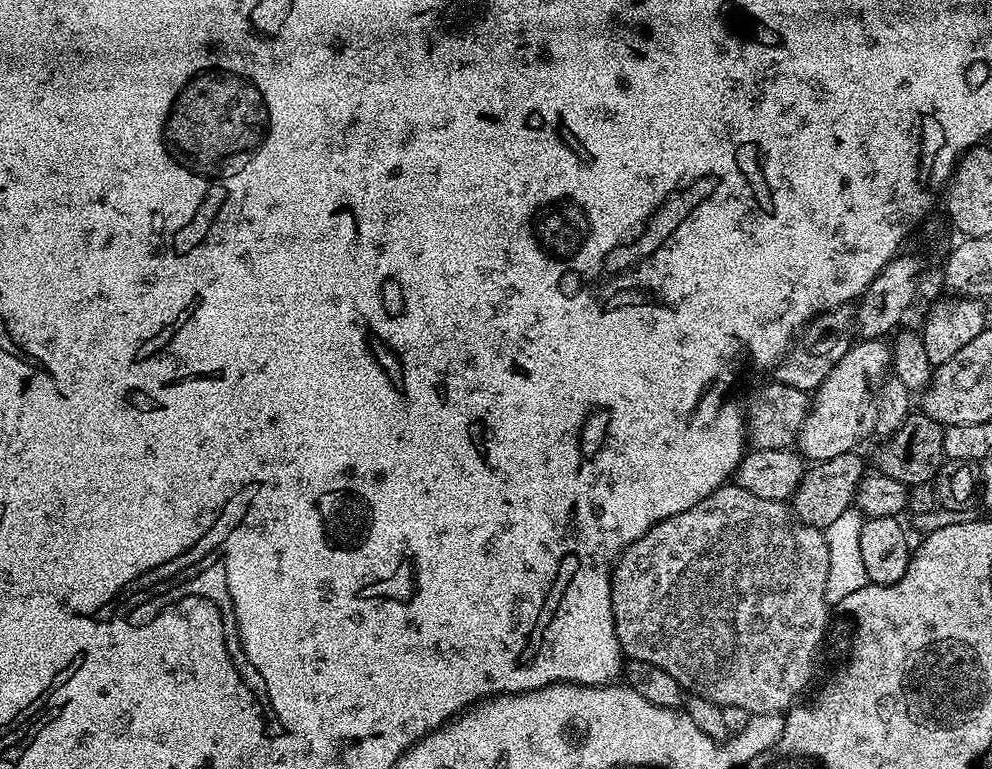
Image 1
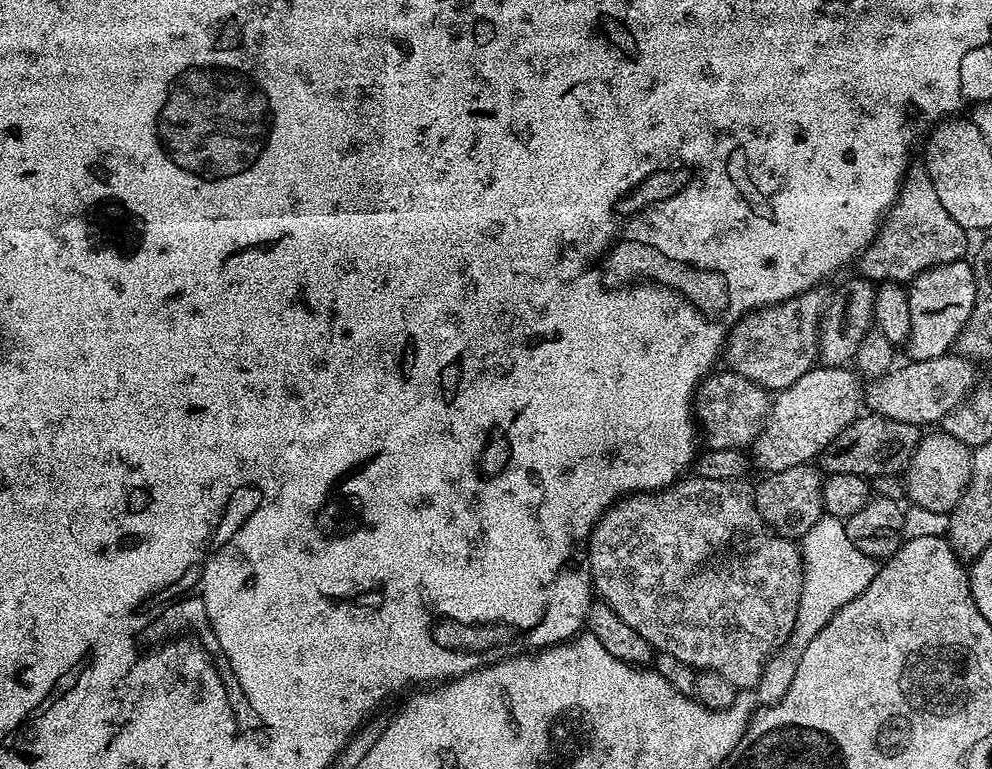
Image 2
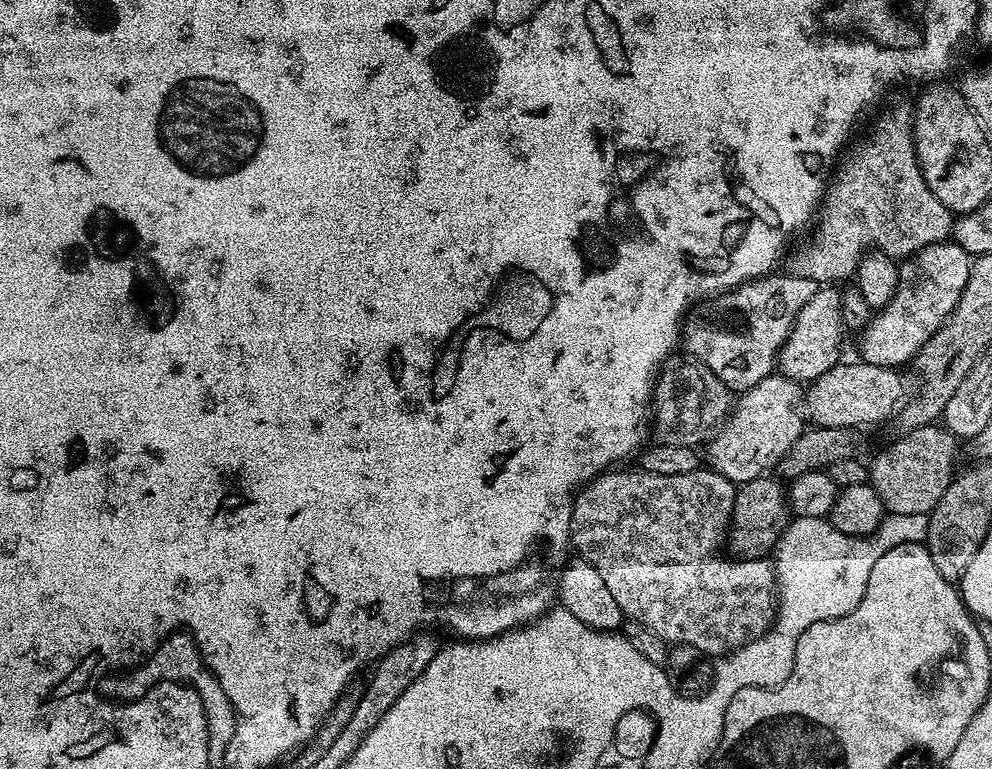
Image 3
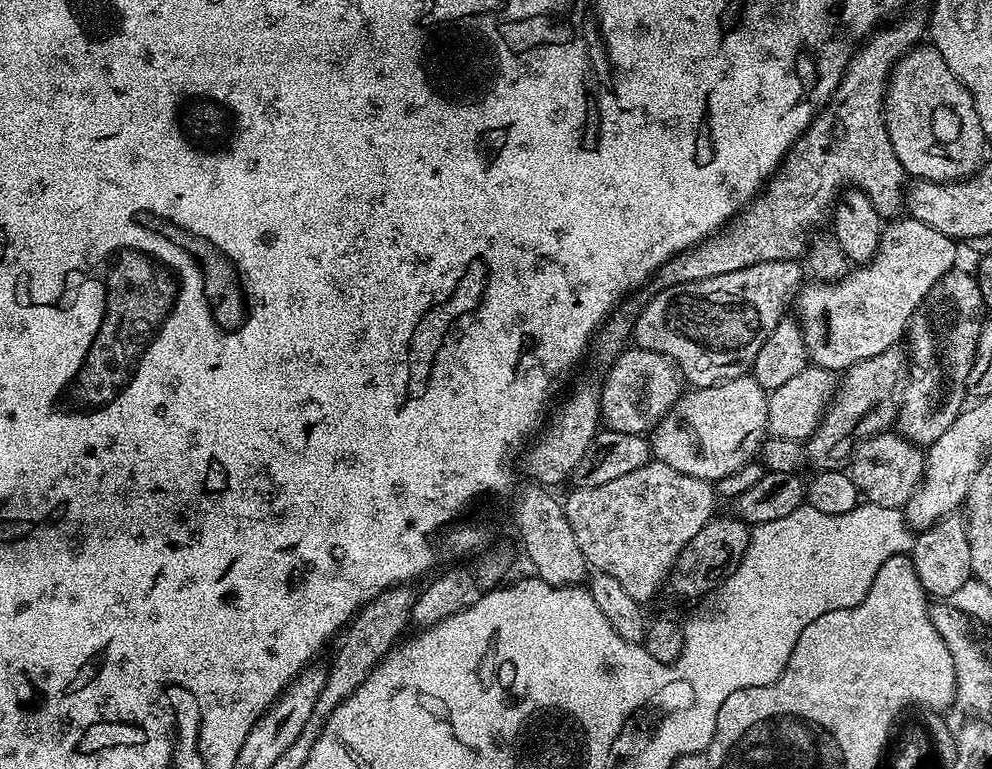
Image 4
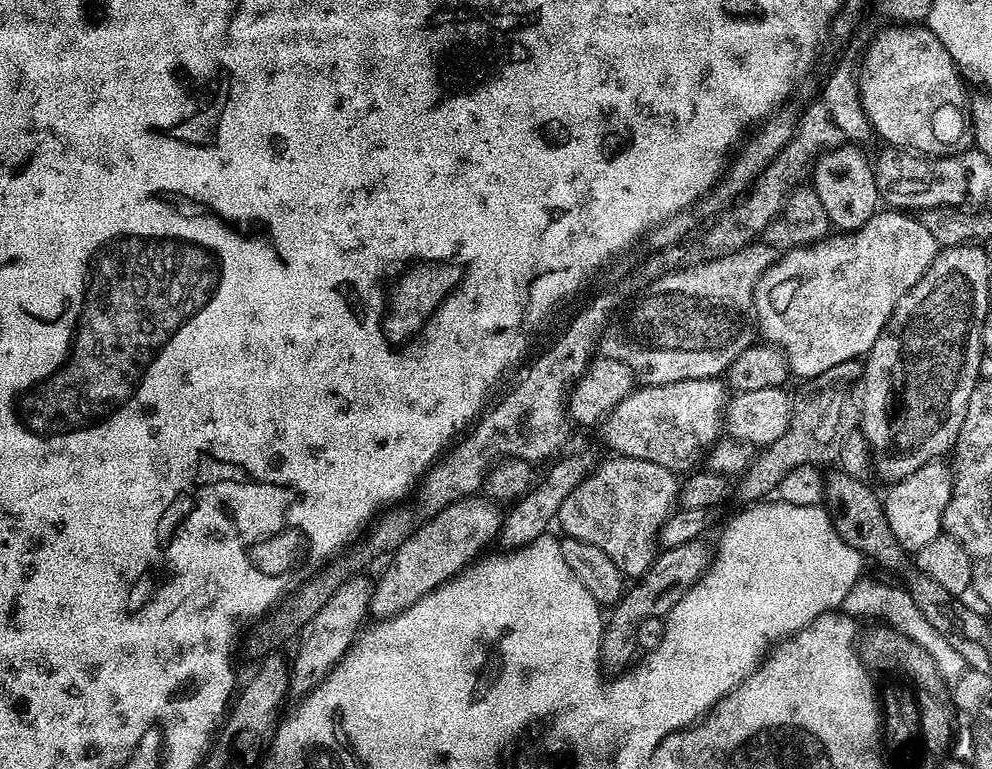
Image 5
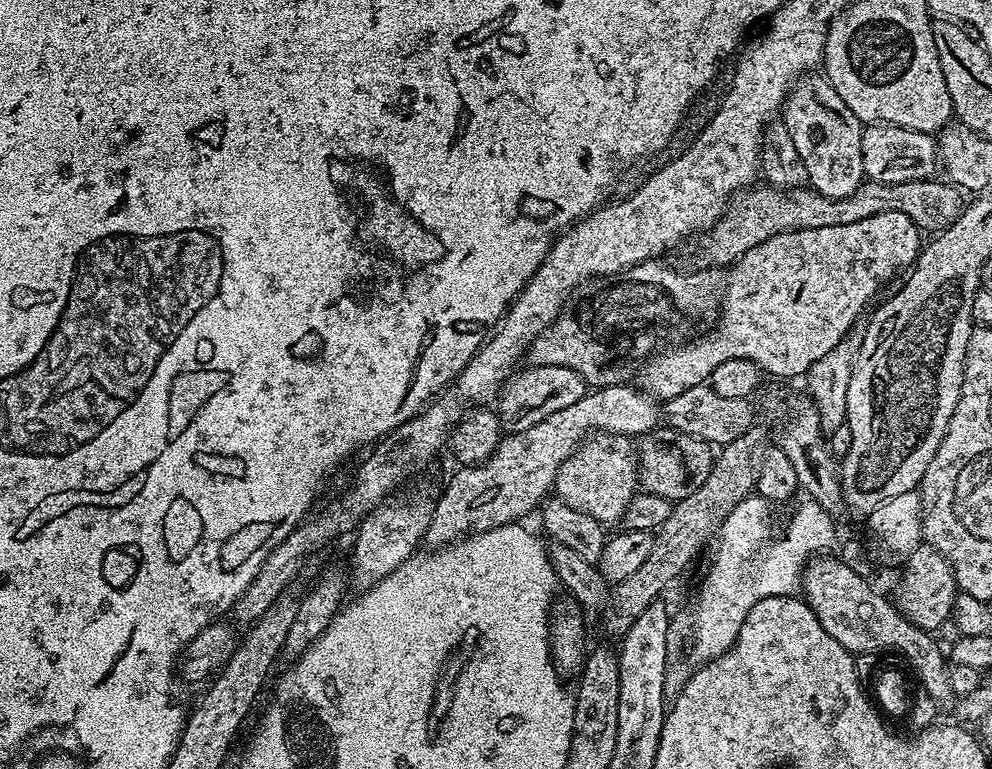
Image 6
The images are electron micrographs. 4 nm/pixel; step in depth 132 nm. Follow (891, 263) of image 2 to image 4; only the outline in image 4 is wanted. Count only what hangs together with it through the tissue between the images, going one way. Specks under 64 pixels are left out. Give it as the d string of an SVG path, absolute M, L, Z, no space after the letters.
M910 8L903 13L905 16L901 20L893 19L887 26L877 27L876 31L861 43L848 63L848 69L844 71L832 99L816 113L810 127L796 139L796 143L776 169L776 175L764 185L760 195L723 230L709 236L707 240L700 241L696 247L672 256L661 266L654 277L660 288L673 288L686 282L718 278L718 274L746 270L746 266L754 266L758 262L800 260L809 249L814 236L812 231L819 224L829 223L838 197L849 186L867 194L882 218L896 218L905 211L906 173L902 162L898 162L898 154L894 154L894 146L886 130L884 103L893 68L907 52L911 52L923 41L920 40L923 36L925 39L930 28L929 13L925 9L923 12L920 8Z

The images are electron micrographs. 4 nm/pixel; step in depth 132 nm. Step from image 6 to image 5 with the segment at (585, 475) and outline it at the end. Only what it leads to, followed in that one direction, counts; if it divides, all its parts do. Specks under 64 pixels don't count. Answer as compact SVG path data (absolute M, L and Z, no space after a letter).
M615 454L609 457L609 460L601 459L589 476L570 494L570 498L562 502L558 528L560 524L561 533L565 537L598 546L599 550L613 559L625 577L639 578L652 567L652 562L658 555L657 536L664 521L673 514L678 500L678 476L669 468L663 468L654 462Z

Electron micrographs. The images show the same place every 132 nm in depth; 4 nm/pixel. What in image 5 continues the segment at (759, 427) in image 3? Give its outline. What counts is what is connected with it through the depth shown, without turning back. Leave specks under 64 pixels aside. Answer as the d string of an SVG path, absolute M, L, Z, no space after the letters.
M713 378L710 380L683 380L682 382L670 382L669 384L650 384L647 386L637 387L626 398L622 398L622 402L618 402L616 409L602 421L602 429L604 428L604 440L612 447L611 451L617 456L629 456L630 458L638 458L646 462L654 462L663 468L669 468L670 471L677 474L688 474L697 467L696 463L701 463L702 457L707 453L708 449L716 443L722 432L722 417L724 415L724 405L726 403L726 388L719 379Z

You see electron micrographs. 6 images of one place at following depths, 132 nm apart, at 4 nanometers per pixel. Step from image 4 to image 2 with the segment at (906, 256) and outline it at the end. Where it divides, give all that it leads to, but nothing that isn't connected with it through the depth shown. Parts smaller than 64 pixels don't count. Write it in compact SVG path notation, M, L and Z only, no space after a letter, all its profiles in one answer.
M962 259L934 266L915 276L907 285L906 291L910 302L907 359L929 360L949 355L953 351L957 337L960 336L960 331L964 329L974 310L976 279L972 273L971 263L967 259Z

